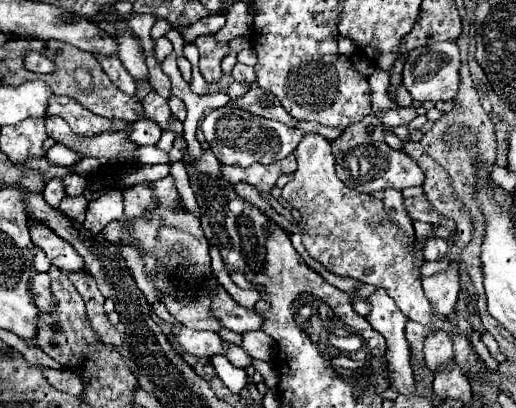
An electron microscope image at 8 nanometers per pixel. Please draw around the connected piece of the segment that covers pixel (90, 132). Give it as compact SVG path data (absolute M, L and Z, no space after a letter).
M51 96L45 116L61 116L77 136L99 136L127 128L125 120L97 116L67 96Z

